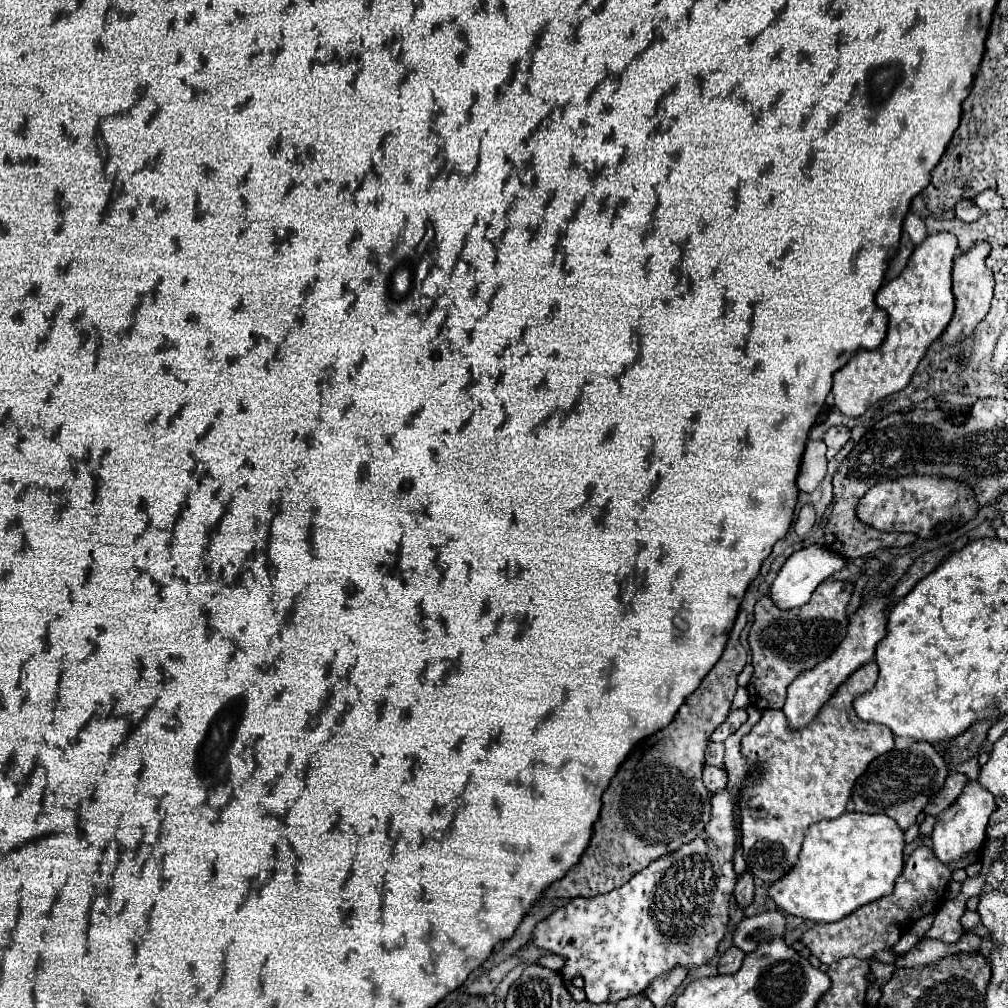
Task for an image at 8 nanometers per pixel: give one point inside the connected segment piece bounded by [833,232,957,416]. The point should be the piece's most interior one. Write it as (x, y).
(919, 302)

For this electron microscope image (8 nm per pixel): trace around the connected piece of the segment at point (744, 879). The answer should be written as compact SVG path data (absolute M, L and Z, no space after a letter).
M747 872L741 874L741 878L737 880L737 886L733 890L733 896L735 896L735 902L739 908L747 908L753 902L753 890L755 890L753 878Z

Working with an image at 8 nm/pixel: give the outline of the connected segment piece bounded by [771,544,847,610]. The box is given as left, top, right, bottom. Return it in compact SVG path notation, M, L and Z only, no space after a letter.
M811 544L809 548L803 548L799 552L793 552L785 564L781 566L781 570L777 572L777 578L771 586L771 600L773 604L777 604L781 610L787 610L787 608L797 608L797 606L803 606L809 602L809 596L813 594L813 590L827 578L831 576L833 572L840 571L847 564L847 559L838 554L833 554L821 546L815 546Z

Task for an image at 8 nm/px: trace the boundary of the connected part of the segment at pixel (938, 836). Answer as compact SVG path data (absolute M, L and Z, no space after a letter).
M969 780L965 790L959 794L959 798L937 816L937 822L931 834L935 856L941 862L957 862L967 852L979 850L985 842L985 828L995 808L997 806L995 806L993 794L989 794L989 790L985 790L977 780Z

